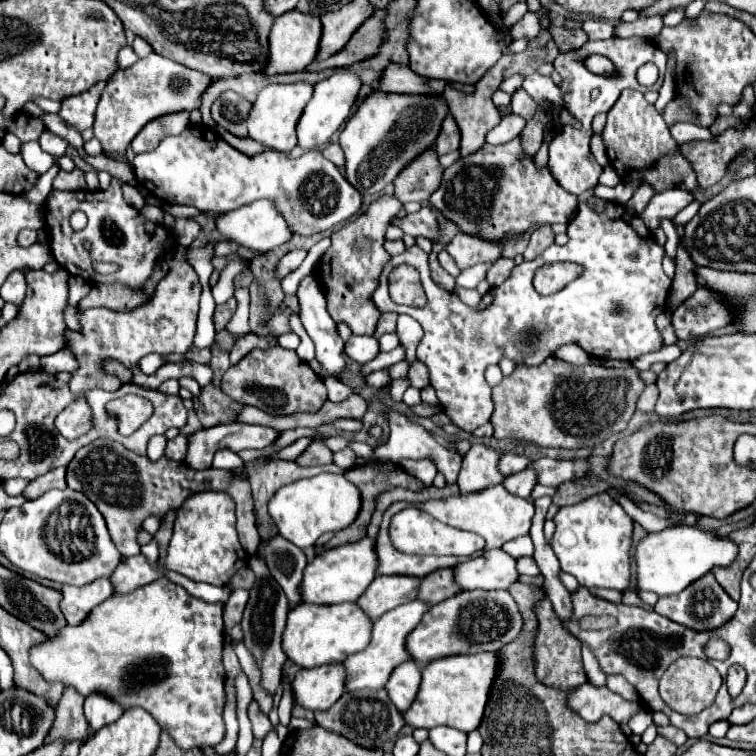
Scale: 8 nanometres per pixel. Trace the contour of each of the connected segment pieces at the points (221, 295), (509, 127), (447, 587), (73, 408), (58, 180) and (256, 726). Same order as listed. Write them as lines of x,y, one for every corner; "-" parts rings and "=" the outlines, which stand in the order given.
228,261
228,265
222,269
220,279
216,283
216,287
212,289
212,295
216,299
216,303
226,303
232,297
232,281
238,273
242,273
246,267
250,265
250,261
=
510,114
486,135
486,142
491,145
501,145
517,137
526,125
522,117
=
438,569
436,573
430,573
428,577
420,579
420,593
418,599
428,601
432,605
454,597
456,593
460,593
460,585
454,581
454,571
452,569
=
80,397
76,403
72,403
68,409
64,409
56,417
56,427
68,439
76,439
76,437
84,435
90,429
90,409
88,409
88,403
=
74,169
72,173
66,171
58,171
58,175
54,177
52,183
54,189
64,189
64,191
84,191
86,189
86,181
84,181
84,171
=
252,699
252,701
250,701
250,705
248,705
248,717
250,717
250,721
252,721
254,737
264,739
264,737
268,735
268,731
272,729
272,723
270,723
268,715
264,715
264,713
262,713
260,705
258,705
254,699

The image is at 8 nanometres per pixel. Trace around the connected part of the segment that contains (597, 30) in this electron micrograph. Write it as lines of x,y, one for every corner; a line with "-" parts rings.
588,19
584,21
582,29
588,33
590,41
596,41
596,39
610,39
614,35
614,25
606,23
604,19

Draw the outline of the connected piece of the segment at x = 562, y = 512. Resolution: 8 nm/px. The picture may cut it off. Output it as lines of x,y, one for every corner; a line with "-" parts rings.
608,493
592,495
586,501
570,507
560,507
554,515
556,531
550,541
560,569
578,579
586,589
602,587
626,591
630,587
630,549
634,521

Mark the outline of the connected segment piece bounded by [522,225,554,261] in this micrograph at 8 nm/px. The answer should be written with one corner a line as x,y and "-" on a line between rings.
542,225
538,229
532,231
532,237
530,237
530,243
526,247
526,251
522,253
524,260
530,261
534,257
538,257
548,245
554,243
554,231
550,225

